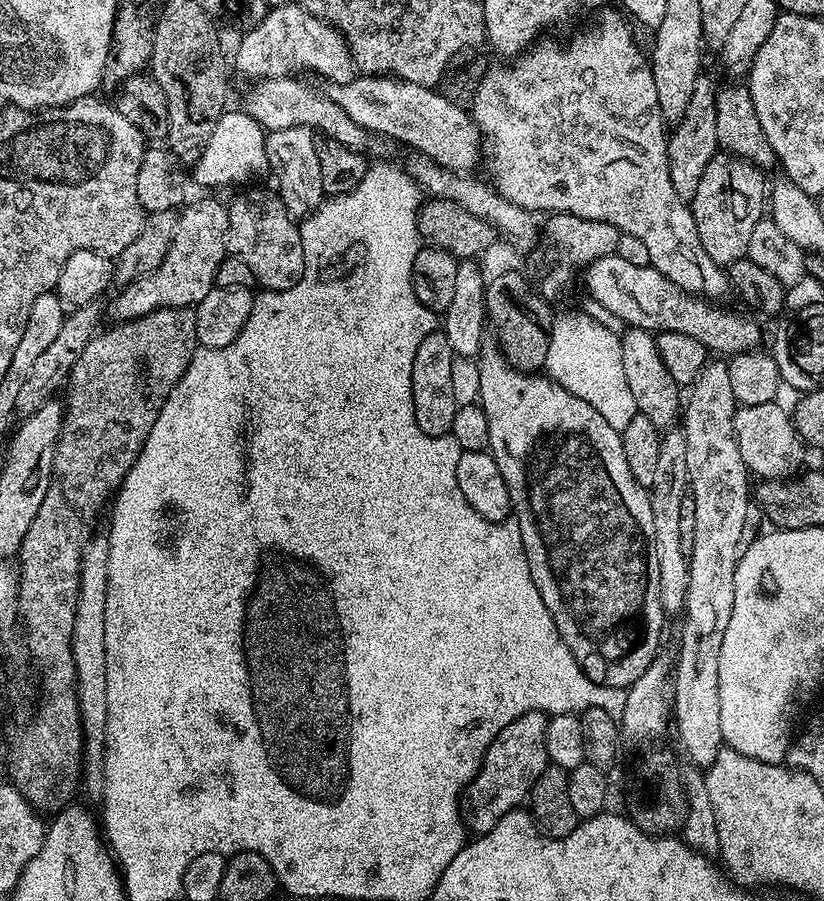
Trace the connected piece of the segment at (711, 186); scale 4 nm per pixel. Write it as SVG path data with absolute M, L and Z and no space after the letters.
M717 154L698 182L698 190L690 202L694 226L698 226L698 238L702 238L702 250L721 266L729 266L735 260L748 255L750 233L766 212L766 184L761 169L740 156Z

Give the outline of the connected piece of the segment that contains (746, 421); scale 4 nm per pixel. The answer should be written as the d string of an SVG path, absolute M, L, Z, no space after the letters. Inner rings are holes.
M780 402L762 406L740 406L734 414L734 434L742 462L753 477L760 480L783 480L795 477L804 464L806 445L796 434L793 417Z

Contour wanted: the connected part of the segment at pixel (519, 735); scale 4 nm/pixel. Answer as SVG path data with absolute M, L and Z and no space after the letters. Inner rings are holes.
M527 712L514 718L514 722L500 731L494 742L490 742L480 763L480 771L460 794L460 815L471 831L473 828L473 833L491 832L502 818L506 818L506 814L517 811L523 805L520 803L531 797L538 774L542 774L550 762L546 750L548 719L545 713Z

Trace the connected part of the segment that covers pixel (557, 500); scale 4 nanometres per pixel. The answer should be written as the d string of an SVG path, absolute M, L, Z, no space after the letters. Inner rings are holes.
M484 346L478 357L479 391L478 405L485 412L489 426L489 444L487 451L492 453L494 462L498 462L498 470L502 470L502 478L506 482L506 490L512 503L511 515L522 534L522 546L530 566L530 574L534 578L534 586L538 586L538 594L542 594L542 602L546 602L546 610L554 618L554 626L558 626L558 634L562 634L562 642L574 654L578 666L596 684L623 688L625 690L638 678L642 678L645 670L657 659L660 648L660 635L664 632L666 617L660 601L658 588L658 557L654 555L654 514L650 510L649 489L643 488L630 474L630 466L626 466L626 453L622 450L620 429L610 426L590 402L582 402L582 398L574 398L570 390L544 374L519 372L508 363L500 353L499 347Z

